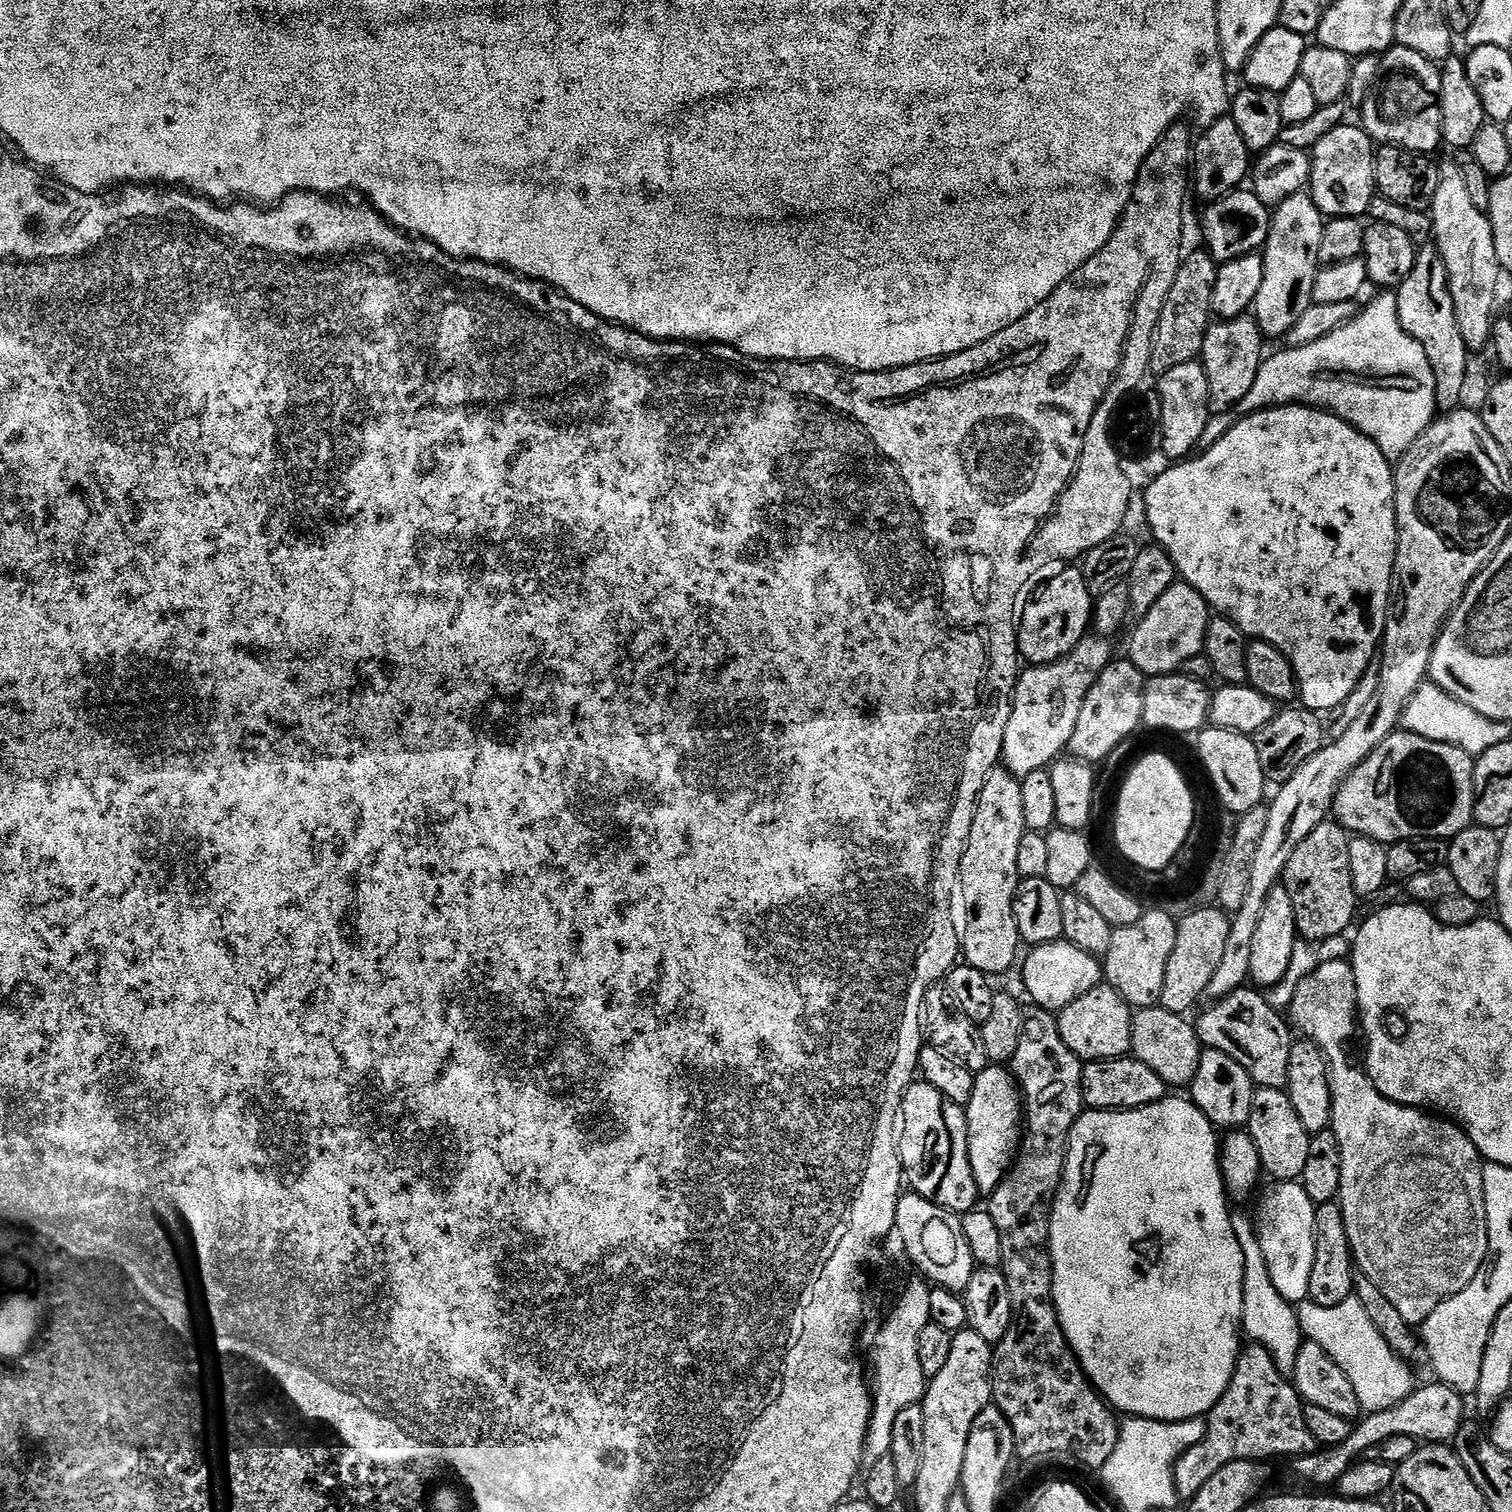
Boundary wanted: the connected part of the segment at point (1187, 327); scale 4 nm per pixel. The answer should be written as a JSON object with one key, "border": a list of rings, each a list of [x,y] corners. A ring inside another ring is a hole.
{"border":[[[1202,248],[1188,253],[1181,259],[1177,277],[1170,286],[1169,297],[1166,298],[1165,305],[1162,306],[1162,313],[1158,322],[1158,329],[1151,344],[1151,366],[1149,371],[1156,376],[1164,375],[1166,370],[1174,369],[1175,366],[1184,365],[1188,361],[1196,360],[1205,341],[1205,332],[1212,322],[1212,307],[1210,300],[1213,297],[1214,284],[1217,282],[1217,270],[1219,265],[1209,253]]]}

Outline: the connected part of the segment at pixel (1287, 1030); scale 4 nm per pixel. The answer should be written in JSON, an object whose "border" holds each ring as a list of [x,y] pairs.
{"border":[[[1252,986],[1236,988],[1229,996],[1207,1006],[1209,1008],[1194,1020],[1197,1038],[1203,1047],[1230,1054],[1230,1058],[1250,1074],[1256,1088],[1287,1089],[1294,1032],[1281,1009],[1270,1006],[1267,995]]]}

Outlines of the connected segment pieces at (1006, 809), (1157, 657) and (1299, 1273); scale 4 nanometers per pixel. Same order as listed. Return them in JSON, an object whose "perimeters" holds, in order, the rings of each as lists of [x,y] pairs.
{"perimeters":[[[[1003,766],[992,768],[982,782],[982,790],[976,799],[974,818],[970,822],[970,834],[964,843],[960,869],[956,875],[956,886],[952,894],[952,921],[960,943],[963,963],[977,968],[979,972],[995,974],[1004,972],[1016,960],[1016,951],[1022,948],[1018,934],[1018,922],[1014,922],[1014,898],[1016,886],[1021,878],[1018,874],[1018,845],[1025,832],[1022,812],[1021,781]]],[[[1177,582],[1150,606],[1142,619],[1135,621],[1132,637],[1128,640],[1128,652],[1131,662],[1138,666],[1145,677],[1171,676],[1179,673],[1190,658],[1201,655],[1204,650],[1204,638],[1208,629],[1210,609],[1202,594],[1194,586]]],[[[1276,1182],[1271,1186],[1254,1211],[1258,1246],[1262,1246],[1262,1258],[1266,1258],[1266,1270],[1270,1270],[1274,1290],[1278,1290],[1286,1302],[1298,1306],[1308,1299],[1310,1274],[1314,1270],[1317,1205],[1298,1182]]]]}

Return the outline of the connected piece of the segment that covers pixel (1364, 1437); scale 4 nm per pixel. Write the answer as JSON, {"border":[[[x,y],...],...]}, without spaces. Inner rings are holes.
{"border":[[[1435,1382],[1436,1384],[1424,1384],[1421,1386],[1416,1386],[1413,1387],[1412,1393],[1409,1394],[1406,1398],[1402,1398],[1402,1402],[1398,1402],[1394,1406],[1390,1406],[1386,1410],[1378,1410],[1377,1412],[1369,1412],[1367,1415],[1365,1415],[1363,1418],[1357,1419],[1354,1424],[1354,1431],[1350,1434],[1350,1438],[1346,1438],[1346,1442],[1342,1442],[1338,1446],[1330,1446],[1329,1448],[1324,1448],[1323,1450],[1316,1450],[1320,1452],[1308,1452],[1303,1456],[1303,1454],[1297,1455],[1295,1459],[1291,1461],[1292,1464],[1292,1472],[1294,1475],[1297,1476],[1298,1479],[1300,1480],[1305,1480],[1306,1483],[1308,1484],[1317,1484],[1318,1487],[1317,1489],[1320,1490],[1326,1490],[1329,1488],[1328,1487],[1330,1484],[1332,1486],[1337,1485],[1339,1483],[1339,1480],[1342,1478],[1342,1474],[1346,1474],[1346,1470],[1350,1470],[1353,1466],[1353,1464],[1356,1463],[1357,1460],[1367,1457],[1369,1455],[1368,1452],[1371,1450],[1376,1450],[1379,1449],[1380,1445],[1384,1444],[1386,1441],[1388,1441],[1390,1438],[1398,1438],[1401,1436],[1402,1438],[1414,1438],[1418,1442],[1423,1442],[1424,1444],[1443,1444],[1445,1442],[1451,1441],[1456,1435],[1458,1434],[1458,1430],[1461,1428],[1461,1426],[1466,1423],[1466,1416],[1464,1416],[1464,1400],[1465,1397],[1461,1395],[1461,1393],[1458,1393],[1454,1391],[1449,1384],[1443,1383],[1443,1382]]]}

